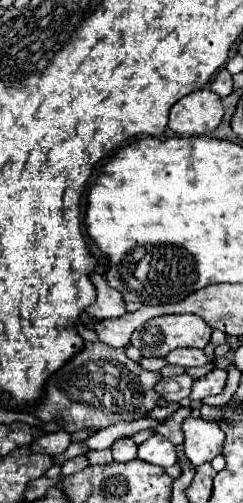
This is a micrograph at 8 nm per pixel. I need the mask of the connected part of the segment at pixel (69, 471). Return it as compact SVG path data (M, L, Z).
M79 455L79 457L69 459L69 461L65 463L65 477L67 477L67 475L73 475L73 473L77 473L77 471L81 471L81 469L85 469L87 465L89 465L89 461L87 461L85 455Z

